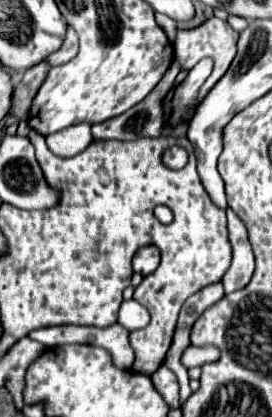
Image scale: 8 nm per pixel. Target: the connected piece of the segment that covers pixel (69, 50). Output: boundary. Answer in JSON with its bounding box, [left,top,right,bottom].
[47,27,79,65]

